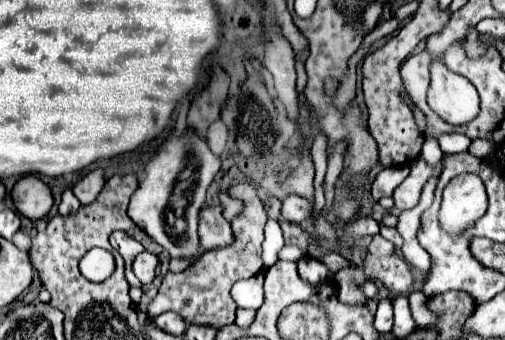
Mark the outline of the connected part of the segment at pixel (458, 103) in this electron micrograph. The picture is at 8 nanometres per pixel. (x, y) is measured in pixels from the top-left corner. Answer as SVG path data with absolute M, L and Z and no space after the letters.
M440 60L432 62L432 82L428 90L430 108L446 122L458 126L470 122L478 112L478 94L466 78L450 72Z

